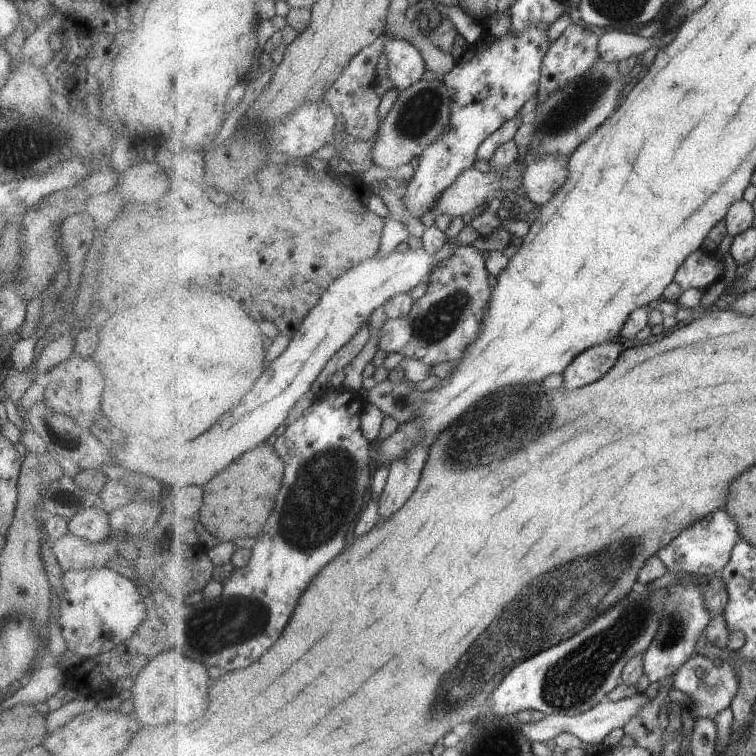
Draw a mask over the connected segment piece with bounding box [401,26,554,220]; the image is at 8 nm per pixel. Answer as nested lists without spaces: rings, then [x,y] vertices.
[[[533,26],[515,35],[512,30],[507,35],[498,39],[486,50],[476,50],[476,55],[470,62],[457,64],[444,78],[444,82],[451,90],[453,100],[453,117],[450,128],[433,145],[430,145],[420,158],[420,166],[411,182],[401,191],[407,210],[413,217],[422,220],[428,213],[436,212],[436,206],[445,192],[462,176],[465,170],[476,166],[476,160],[480,147],[500,130],[506,122],[516,118],[520,110],[539,94],[543,77],[545,58],[554,42],[548,38],[548,30]]]

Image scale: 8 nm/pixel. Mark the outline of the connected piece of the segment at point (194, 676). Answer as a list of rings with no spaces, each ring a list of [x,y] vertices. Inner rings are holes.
[[[175,650],[159,652],[148,661],[148,664],[140,671],[135,683],[130,688],[132,692],[130,699],[134,706],[133,712],[140,718],[140,722],[146,724],[146,726],[162,726],[166,722],[192,722],[192,720],[198,720],[206,714],[206,710],[210,706],[210,684],[212,684],[210,668],[204,662],[190,658],[185,650],[181,650],[181,653],[177,653]]]

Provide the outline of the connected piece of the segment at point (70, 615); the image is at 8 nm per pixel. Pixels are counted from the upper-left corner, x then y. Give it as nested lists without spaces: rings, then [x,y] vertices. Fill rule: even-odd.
[[[113,569],[69,570],[63,574],[63,594],[60,596],[58,624],[67,648],[82,659],[106,652],[124,639],[130,638],[145,619],[149,595]]]

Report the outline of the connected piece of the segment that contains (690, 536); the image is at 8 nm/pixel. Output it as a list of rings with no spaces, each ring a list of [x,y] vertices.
[[[726,510],[714,512],[710,518],[696,522],[694,526],[686,529],[678,538],[660,550],[660,558],[674,573],[690,573],[693,575],[710,576],[728,566],[732,560],[732,550],[740,542],[740,527]]]

